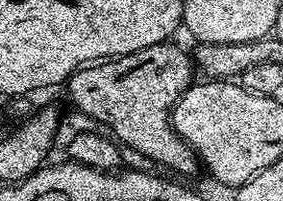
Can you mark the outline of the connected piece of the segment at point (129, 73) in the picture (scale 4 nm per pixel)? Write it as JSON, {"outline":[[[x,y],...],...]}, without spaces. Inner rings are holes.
{"outline":[[[175,43],[145,47],[124,57],[81,67],[67,78],[65,90],[85,116],[104,121],[111,128],[110,136],[120,146],[137,151],[148,162],[160,161],[175,173],[200,172],[201,162],[175,130],[172,113],[184,91],[193,84],[193,57],[181,46],[171,44]],[[131,64],[135,66],[127,69]]]}

